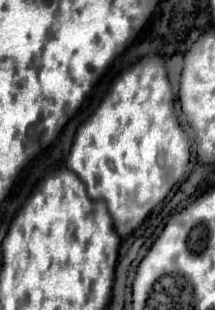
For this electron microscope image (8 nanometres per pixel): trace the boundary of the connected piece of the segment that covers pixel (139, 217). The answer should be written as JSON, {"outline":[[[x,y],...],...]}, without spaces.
{"outline":[[[145,55],[113,80],[93,115],[79,125],[67,167],[85,183],[91,199],[103,199],[119,235],[129,235],[165,195],[181,183],[191,143],[181,127],[173,89],[159,55]]]}

